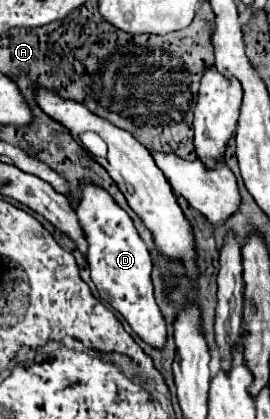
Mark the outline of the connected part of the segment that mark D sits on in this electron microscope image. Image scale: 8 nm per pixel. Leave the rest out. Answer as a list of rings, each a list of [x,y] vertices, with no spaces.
[[[96,185],[84,187],[84,197],[76,209],[76,215],[88,237],[88,265],[100,297],[128,321],[132,331],[144,343],[152,345],[154,349],[164,349],[166,321],[152,293],[152,261],[144,241],[134,229],[132,219],[120,205],[114,203],[114,199],[102,187]]]

